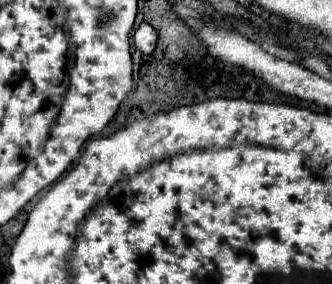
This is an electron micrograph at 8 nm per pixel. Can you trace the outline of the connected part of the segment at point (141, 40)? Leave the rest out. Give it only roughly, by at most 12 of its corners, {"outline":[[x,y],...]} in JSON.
{"outline":[[151,24],[135,30],[133,42],[143,54],[155,50],[157,32]]}

